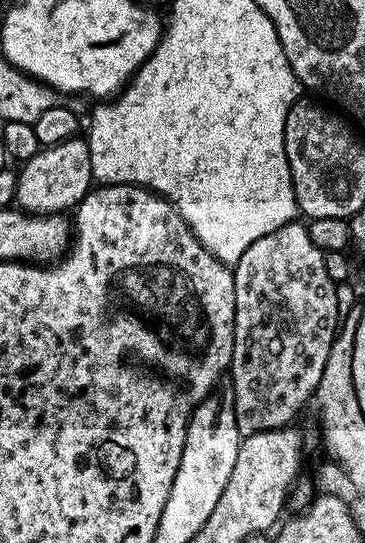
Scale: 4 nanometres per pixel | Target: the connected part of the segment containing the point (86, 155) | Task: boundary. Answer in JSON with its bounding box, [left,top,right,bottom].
[16,135,94,215]

